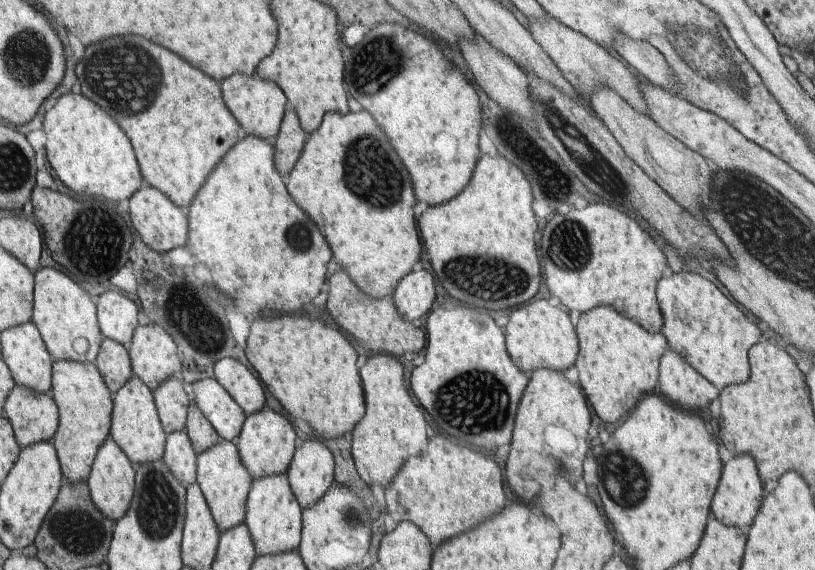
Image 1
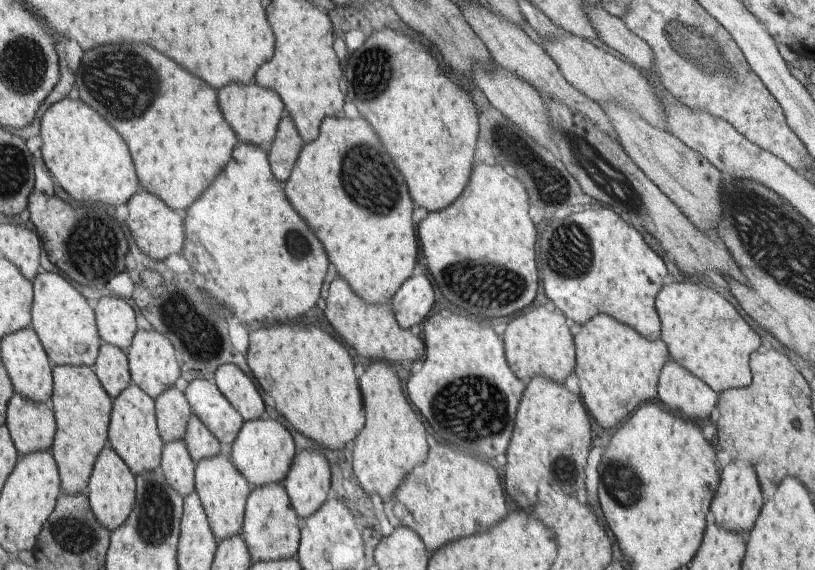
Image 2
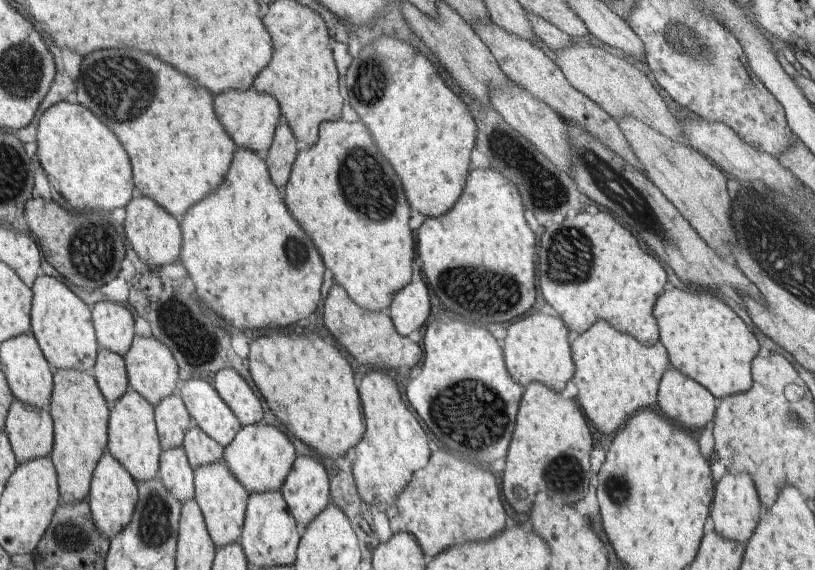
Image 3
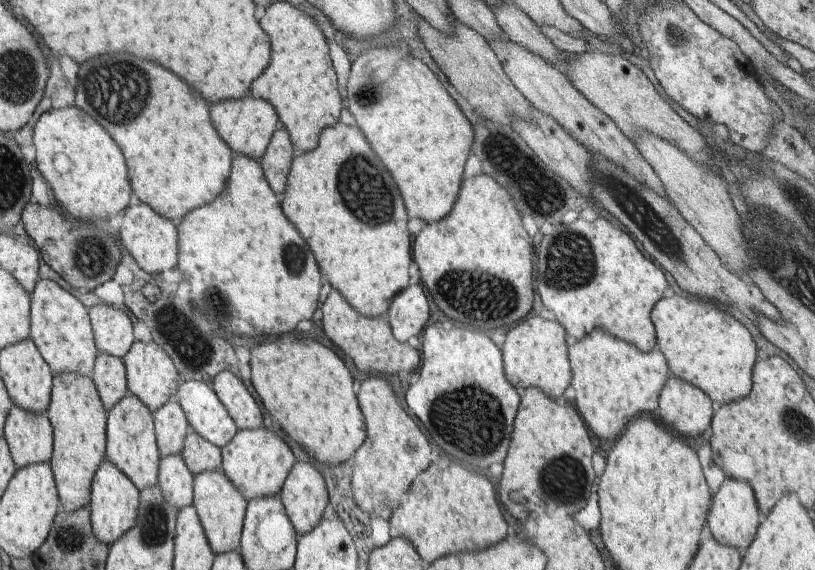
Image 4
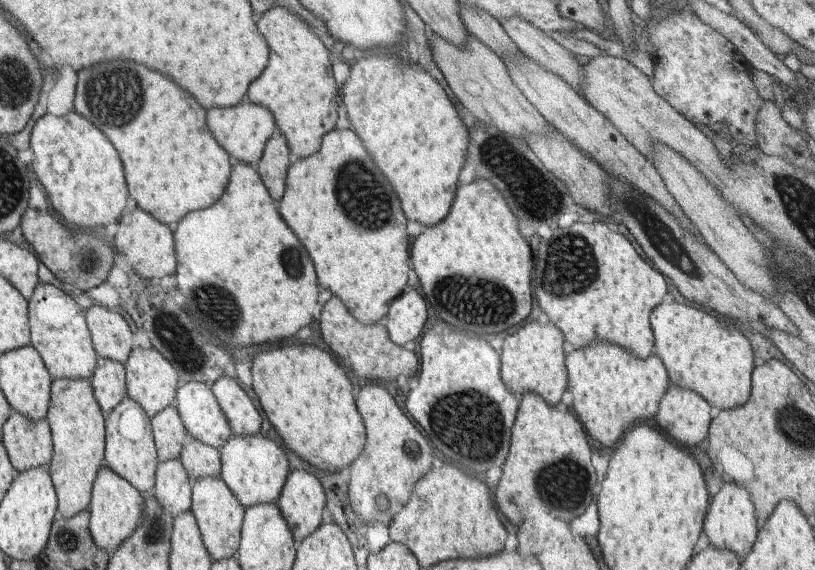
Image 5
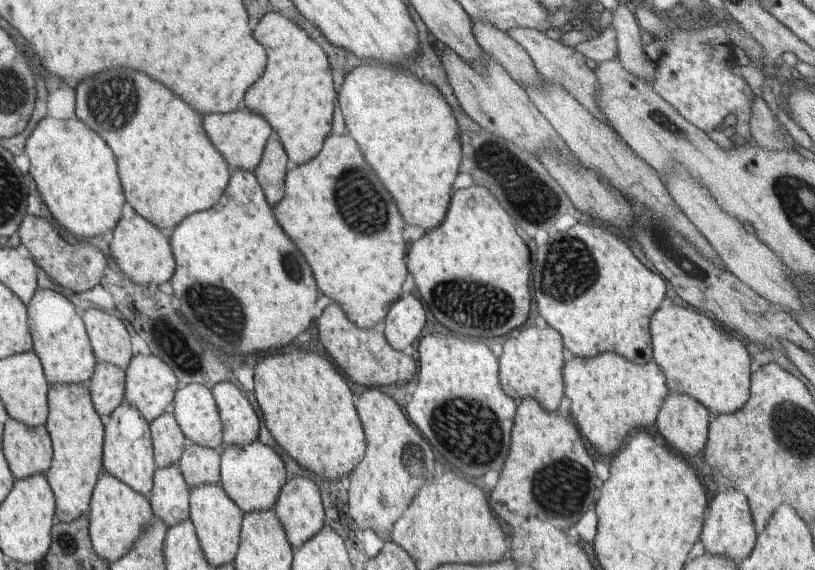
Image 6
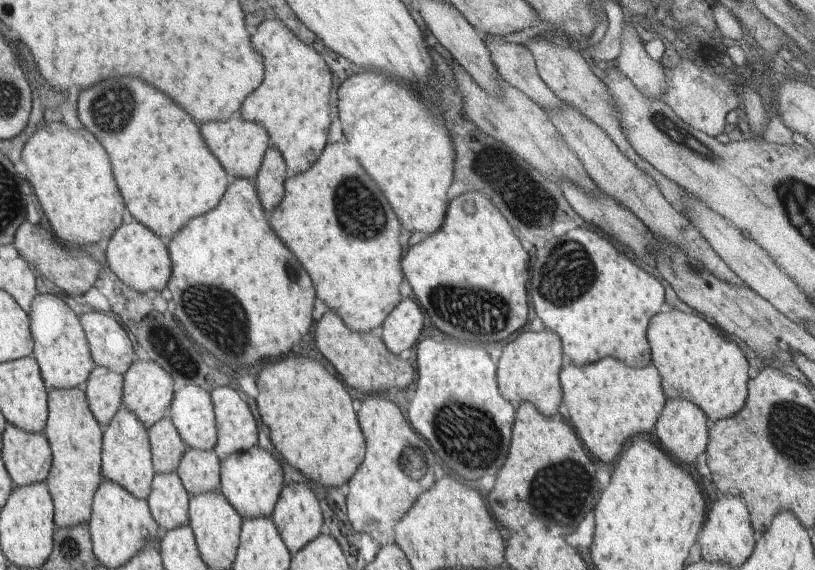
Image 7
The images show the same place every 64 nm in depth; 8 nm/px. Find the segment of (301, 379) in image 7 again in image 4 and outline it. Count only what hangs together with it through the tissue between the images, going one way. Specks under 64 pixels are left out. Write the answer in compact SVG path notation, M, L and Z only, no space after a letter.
M303 331L288 334L256 346L250 368L251 382L264 408L308 456L330 466L354 458L367 435L365 418L356 402L352 374L332 348L308 340Z

